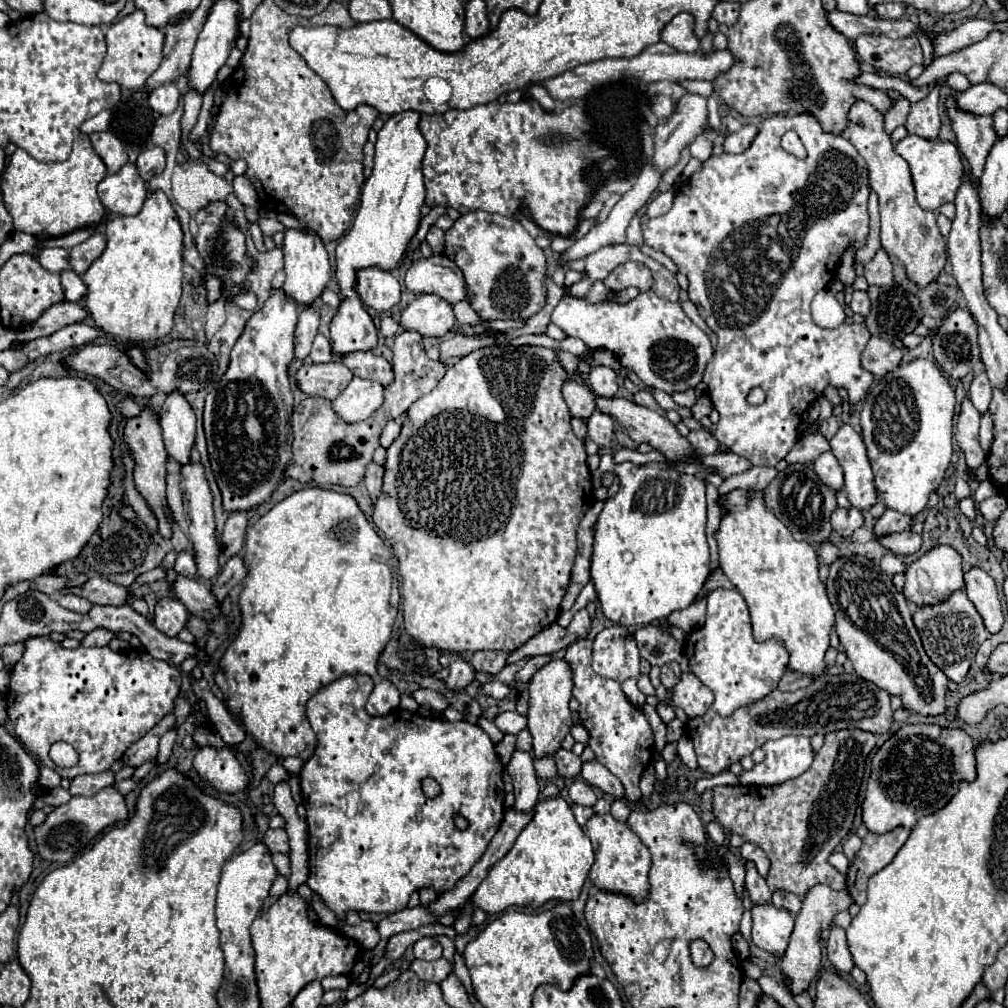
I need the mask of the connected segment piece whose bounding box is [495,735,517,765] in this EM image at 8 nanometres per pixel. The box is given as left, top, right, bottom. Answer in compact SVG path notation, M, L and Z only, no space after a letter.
M505 735L505 739L499 743L499 745L495 745L495 749L497 749L497 755L499 755L499 759L501 759L501 763L509 763L509 757L511 757L511 753L513 753L513 749L515 749L515 735Z

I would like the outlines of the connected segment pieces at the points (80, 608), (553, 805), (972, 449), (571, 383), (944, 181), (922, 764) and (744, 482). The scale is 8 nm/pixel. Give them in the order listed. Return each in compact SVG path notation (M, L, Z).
M67 593L59 599L59 605L69 609L69 611L75 611L75 613L89 613L89 609L93 607L91 601L85 601L85 597L77 597L73 593Z
M561 797L541 801L535 807L531 823L517 837L513 849L493 865L469 901L475 909L483 909L487 915L501 913L513 905L537 909L551 899L575 901L581 893L593 859L593 845L575 821L569 803Z
M965 399L957 419L955 439L967 457L967 467L971 469L977 469L985 463L985 451L979 445L979 419L979 411L973 407L969 399Z
M573 377L565 379L565 385L561 387L561 393L563 393L565 403L567 403L573 417L587 419L597 407L591 387L583 381L575 381Z
M907 135L895 145L895 153L901 155L909 167L911 167L911 177L913 177L913 187L917 195L917 203L925 211L937 211L941 205L951 203L955 199L955 191L961 183L963 175L963 163L961 163L961 153L953 143L947 141L929 141L917 135Z
M903 725L893 737L889 737L875 753L871 763L871 777L867 781L867 793L863 801L863 823L871 833L889 833L895 827L913 829L923 815L943 809L957 793L961 781L973 781L977 743L963 729L943 729L939 725Z
M751 467L745 473L725 477L723 485L719 487L719 495L727 497L733 489L743 489L743 491L763 491L773 479L777 471L773 467Z

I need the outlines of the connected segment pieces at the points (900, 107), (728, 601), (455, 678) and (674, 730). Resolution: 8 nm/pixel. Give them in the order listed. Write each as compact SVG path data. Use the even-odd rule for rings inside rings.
M889 91L891 97L897 99L897 103L891 107L891 111L885 115L885 133L891 133L893 129L905 125L907 121L907 115L909 115L909 109L911 109L911 103L907 103L897 91Z
M715 589L707 597L707 621L687 641L689 669L713 691L715 701L711 707L721 715L729 715L737 707L765 697L777 687L777 681L787 669L787 651L779 641L757 643L753 639L745 599L735 589Z
M455 659L449 665L449 677L445 679L445 687L449 691L463 691L475 679L475 671L465 659Z
M677 717L671 723L667 723L667 743L677 743L683 737L683 733L685 733L685 723L679 721Z

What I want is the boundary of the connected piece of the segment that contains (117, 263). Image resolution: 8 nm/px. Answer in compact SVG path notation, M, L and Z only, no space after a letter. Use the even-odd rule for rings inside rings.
M163 191L151 193L145 201L143 209L135 217L115 217L107 223L107 249L103 255L93 261L93 265L83 275L87 285L85 309L93 317L95 325L105 331L115 343L125 345L129 349L129 357L133 357L133 365L141 365L145 369L145 345L151 345L157 339L165 339L173 329L175 309L181 297L181 279L183 279L183 231L177 221L177 215Z

